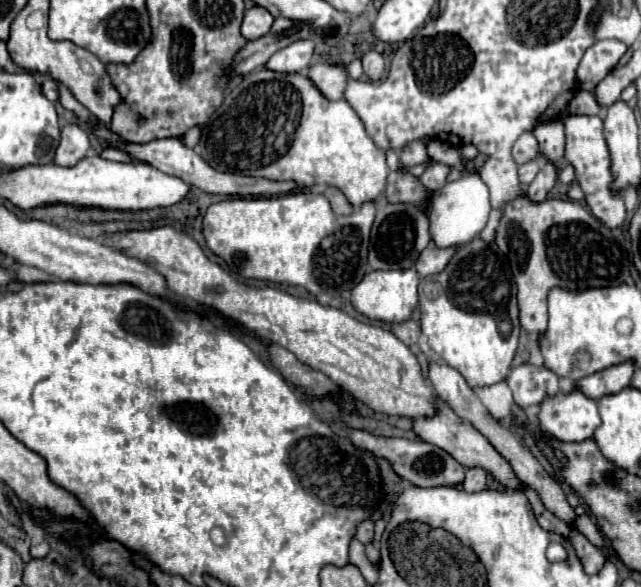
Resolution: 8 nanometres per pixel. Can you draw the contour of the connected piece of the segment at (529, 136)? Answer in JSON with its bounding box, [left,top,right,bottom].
[512,132,540,164]

